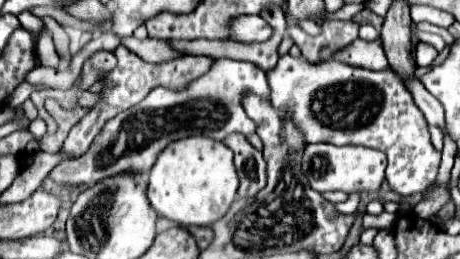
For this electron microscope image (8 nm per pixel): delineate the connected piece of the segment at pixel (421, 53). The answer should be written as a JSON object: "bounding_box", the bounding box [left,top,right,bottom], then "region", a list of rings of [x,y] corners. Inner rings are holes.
{"bounding_box":[416,42,438,66],"region":[[[418,42],[418,46],[416,46],[416,64],[418,66],[430,66],[436,56],[438,56],[436,48],[432,48],[430,44]]]}

